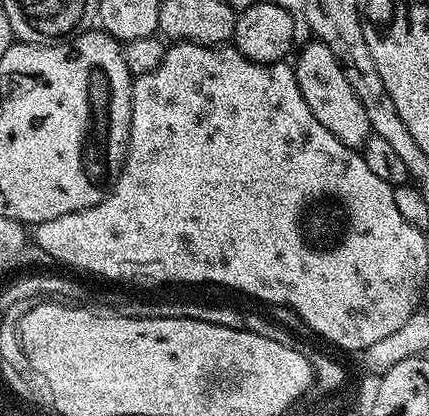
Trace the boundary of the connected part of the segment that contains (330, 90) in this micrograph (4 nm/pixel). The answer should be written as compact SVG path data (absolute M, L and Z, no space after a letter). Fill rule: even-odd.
M306 41L297 52L298 60L293 60L296 85L300 85L300 93L304 101L308 101L308 109L312 109L312 117L340 141L340 145L360 149L372 134L368 125L368 113L364 113L364 105L360 105L360 97L352 85L348 85L348 77L344 77L344 69L336 61L332 49L317 41ZM302 47L302 52L301 51Z

